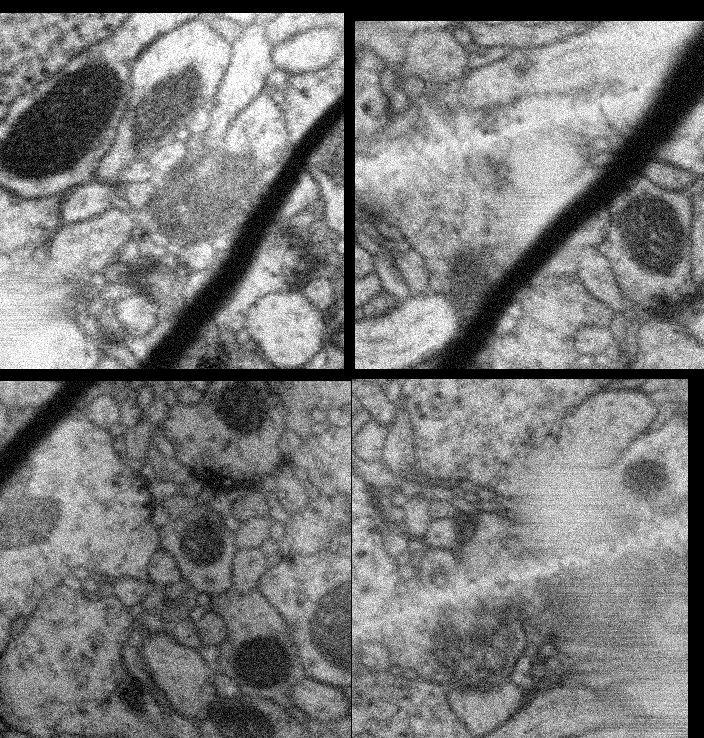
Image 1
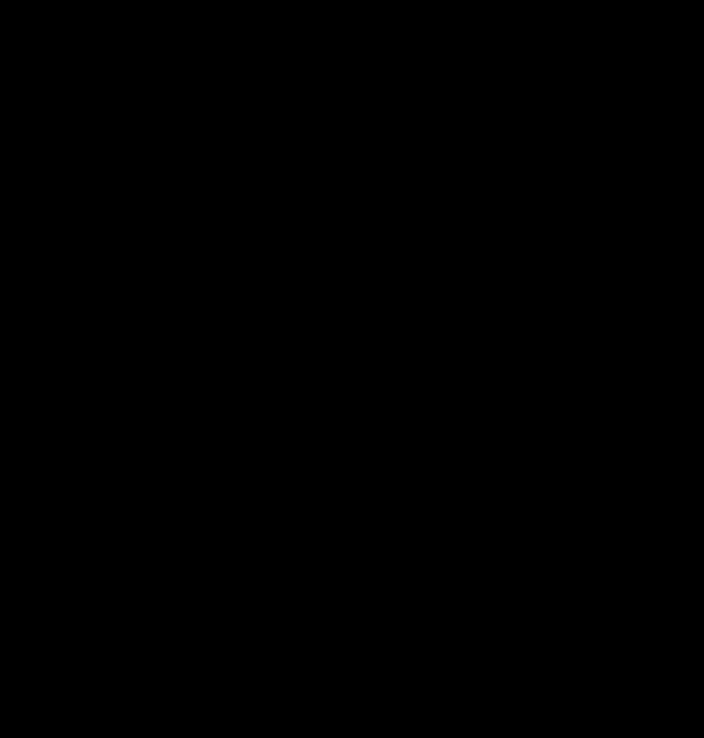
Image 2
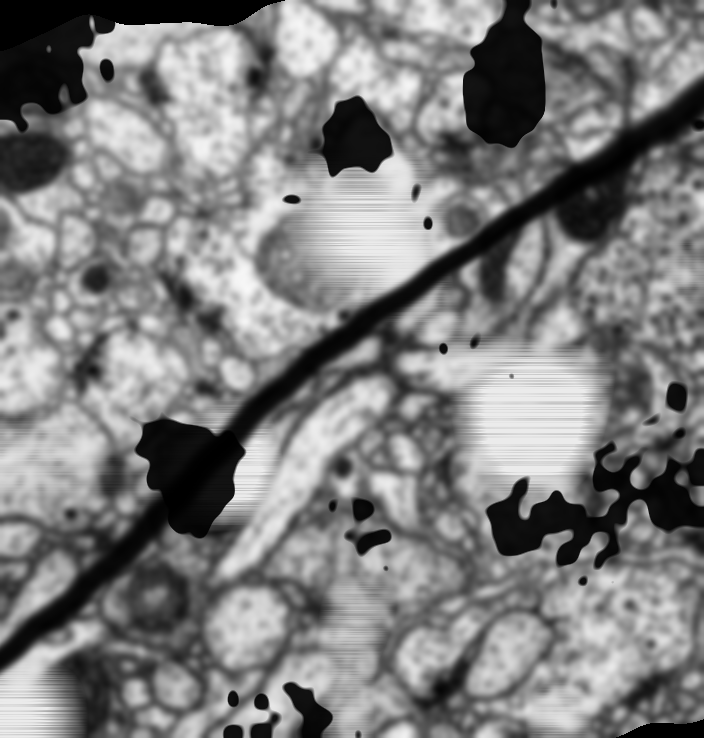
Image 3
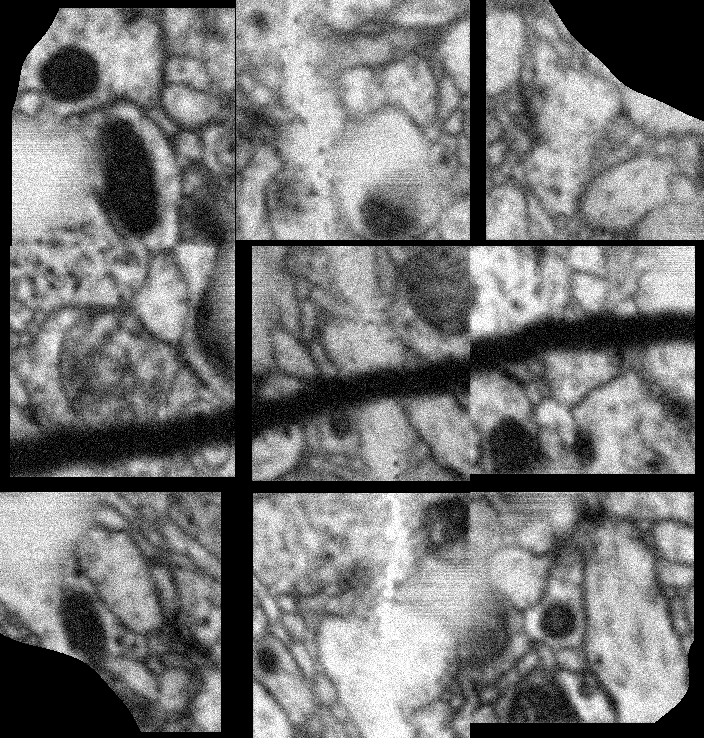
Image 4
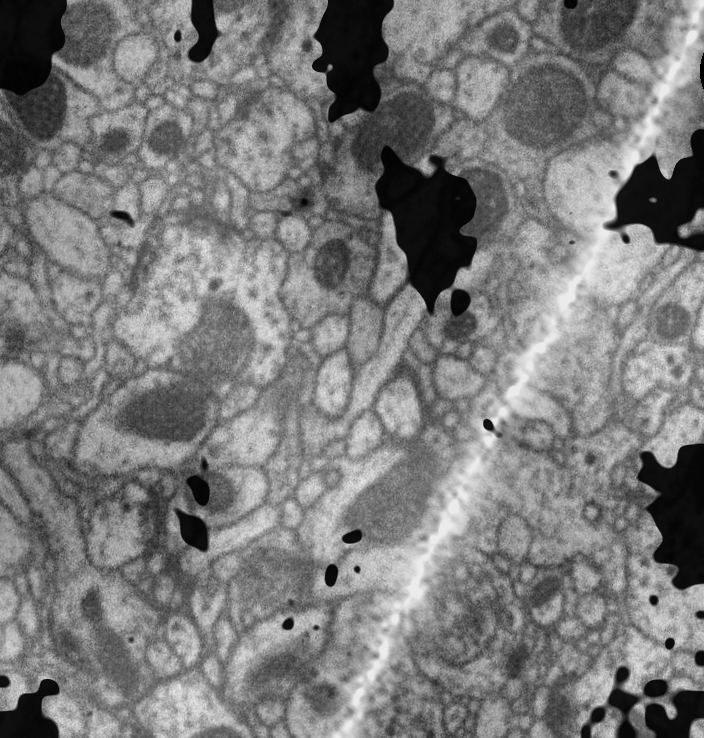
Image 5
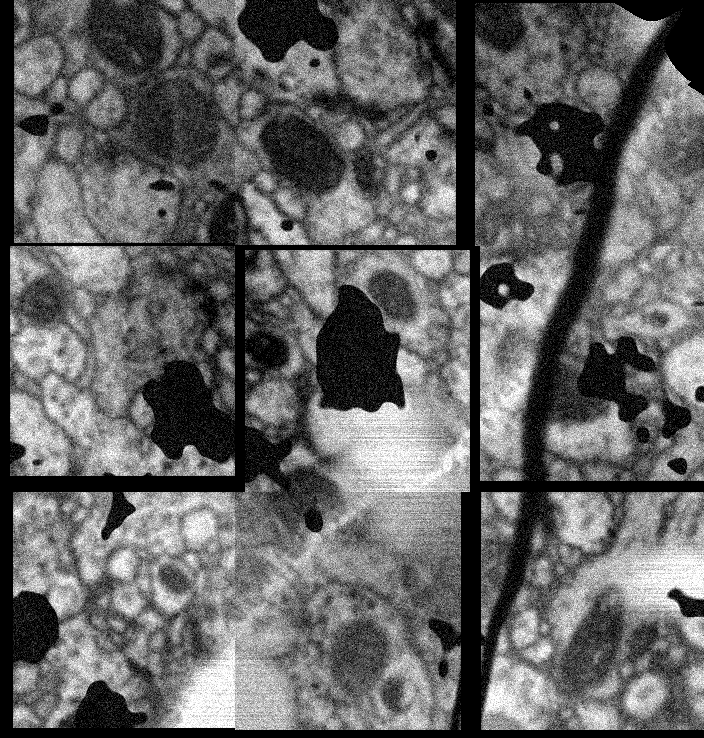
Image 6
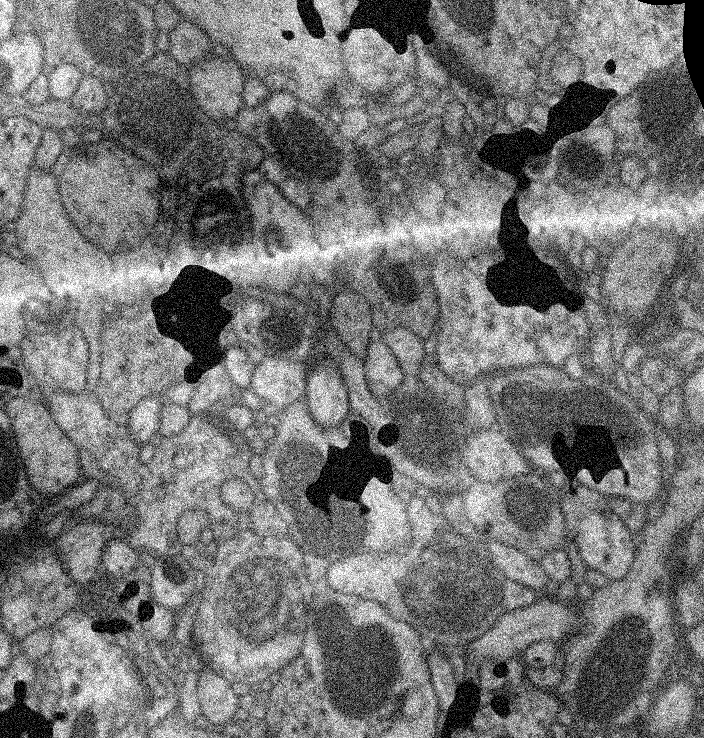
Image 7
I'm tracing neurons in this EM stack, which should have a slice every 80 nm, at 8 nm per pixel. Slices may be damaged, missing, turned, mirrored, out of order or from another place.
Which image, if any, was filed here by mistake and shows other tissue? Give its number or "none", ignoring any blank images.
none

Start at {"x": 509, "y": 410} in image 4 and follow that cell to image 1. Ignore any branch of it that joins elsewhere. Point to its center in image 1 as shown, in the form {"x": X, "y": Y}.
{"x": 542, "y": 348}

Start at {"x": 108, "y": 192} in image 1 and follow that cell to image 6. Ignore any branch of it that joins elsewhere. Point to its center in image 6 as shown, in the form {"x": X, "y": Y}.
{"x": 524, "y": 630}

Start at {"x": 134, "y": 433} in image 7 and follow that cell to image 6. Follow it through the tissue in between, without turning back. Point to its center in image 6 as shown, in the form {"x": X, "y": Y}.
{"x": 142, "y": 411}

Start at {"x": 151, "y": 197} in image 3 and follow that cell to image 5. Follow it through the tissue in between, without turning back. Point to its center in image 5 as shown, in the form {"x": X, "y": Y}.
{"x": 126, "y": 206}

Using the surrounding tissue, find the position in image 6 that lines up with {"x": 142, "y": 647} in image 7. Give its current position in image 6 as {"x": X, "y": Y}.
{"x": 145, "y": 651}

